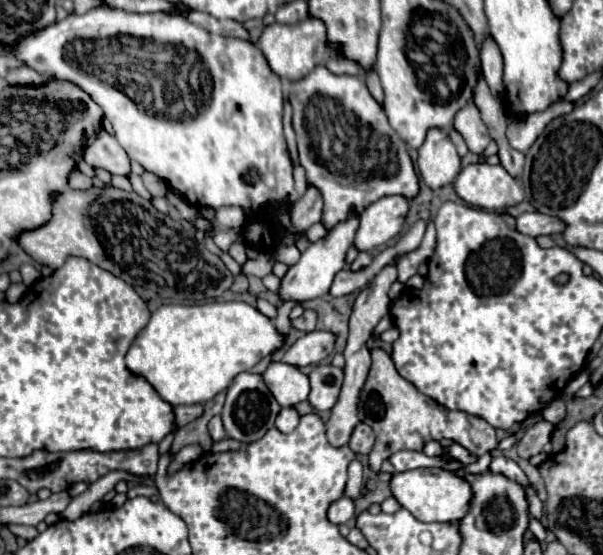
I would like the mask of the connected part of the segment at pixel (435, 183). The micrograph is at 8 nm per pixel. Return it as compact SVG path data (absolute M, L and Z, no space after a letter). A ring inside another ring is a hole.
M431 129L419 149L419 171L427 187L441 189L455 181L459 173L459 155L445 129Z

